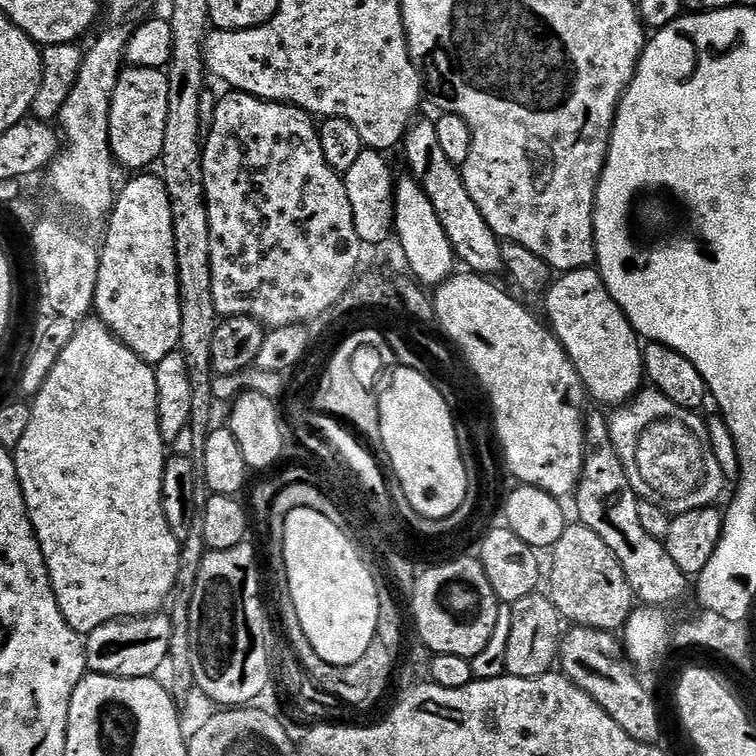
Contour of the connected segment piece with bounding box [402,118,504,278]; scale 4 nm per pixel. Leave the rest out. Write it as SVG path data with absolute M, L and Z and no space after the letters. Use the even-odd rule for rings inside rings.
M417 119L404 136L403 148L404 156L408 159L408 168L412 171L409 172L411 179L419 184L420 189L426 194L426 198L430 198L430 206L434 206L434 214L438 214L438 222L442 222L442 230L446 230L453 248L456 249L457 261L467 271L485 278L495 277L495 272L498 272L498 274L503 273L504 263L502 262L502 250L500 249L502 241L499 236L494 234L494 230L490 230L490 226L486 222L486 218L482 218L478 206L474 206L474 198L470 198L470 190L466 190L461 169L452 164L450 158L446 158L442 145L438 143L438 130L435 123L431 119Z

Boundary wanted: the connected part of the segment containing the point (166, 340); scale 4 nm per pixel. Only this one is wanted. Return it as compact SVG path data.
M152 174L133 175L136 177L134 177L121 192L119 189L118 195L115 197L112 205L112 214L106 221L108 233L105 234L104 244L102 240L102 247L100 248L98 290L96 291L94 312L98 319L101 320L127 348L134 350L134 354L138 354L138 358L142 358L147 364L154 366L158 362L162 362L162 358L166 358L166 354L175 352L180 347L180 335L182 334L182 302L180 301L178 258L175 252L174 214L171 212L170 194L167 193L167 188L159 175L148 175Z

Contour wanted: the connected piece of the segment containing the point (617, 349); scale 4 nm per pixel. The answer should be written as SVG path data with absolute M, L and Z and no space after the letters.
M595 267L579 268L573 272L557 275L543 300L544 308L548 311L547 323L564 347L564 352L570 358L574 370L578 370L585 393L591 399L593 396L600 404L619 406L628 403L637 392L641 391L646 380L641 337L632 329L632 323L628 321L618 302L614 302L610 290L606 290L606 282Z

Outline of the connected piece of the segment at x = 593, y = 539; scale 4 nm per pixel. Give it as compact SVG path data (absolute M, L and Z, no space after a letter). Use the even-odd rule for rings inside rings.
M569 523L551 548L552 569L546 572L546 595L569 625L619 633L634 610L632 587L610 546L585 524Z

